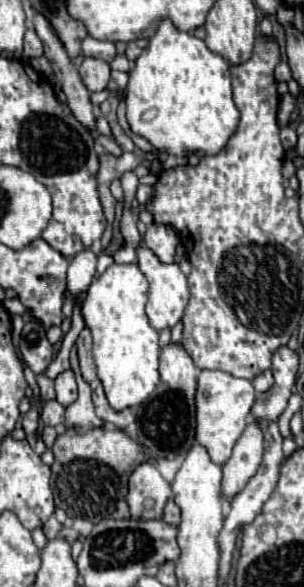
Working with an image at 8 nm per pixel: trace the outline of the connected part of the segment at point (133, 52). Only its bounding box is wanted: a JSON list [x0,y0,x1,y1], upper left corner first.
[127,39,149,65]

